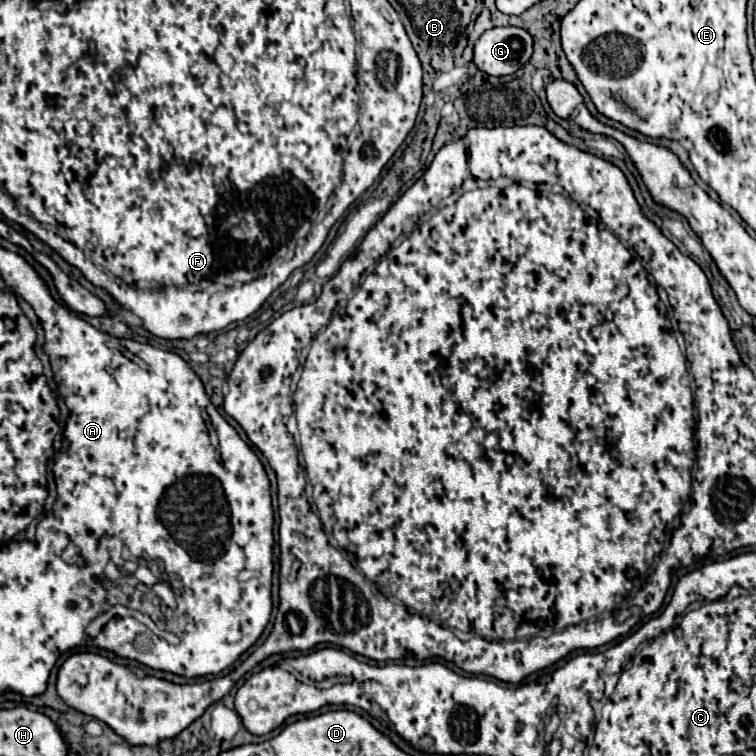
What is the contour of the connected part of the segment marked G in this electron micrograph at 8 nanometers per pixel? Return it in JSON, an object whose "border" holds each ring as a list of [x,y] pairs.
{"border":[[[514,26],[486,30],[474,46],[474,64],[490,76],[508,76],[532,56],[532,36]]]}

